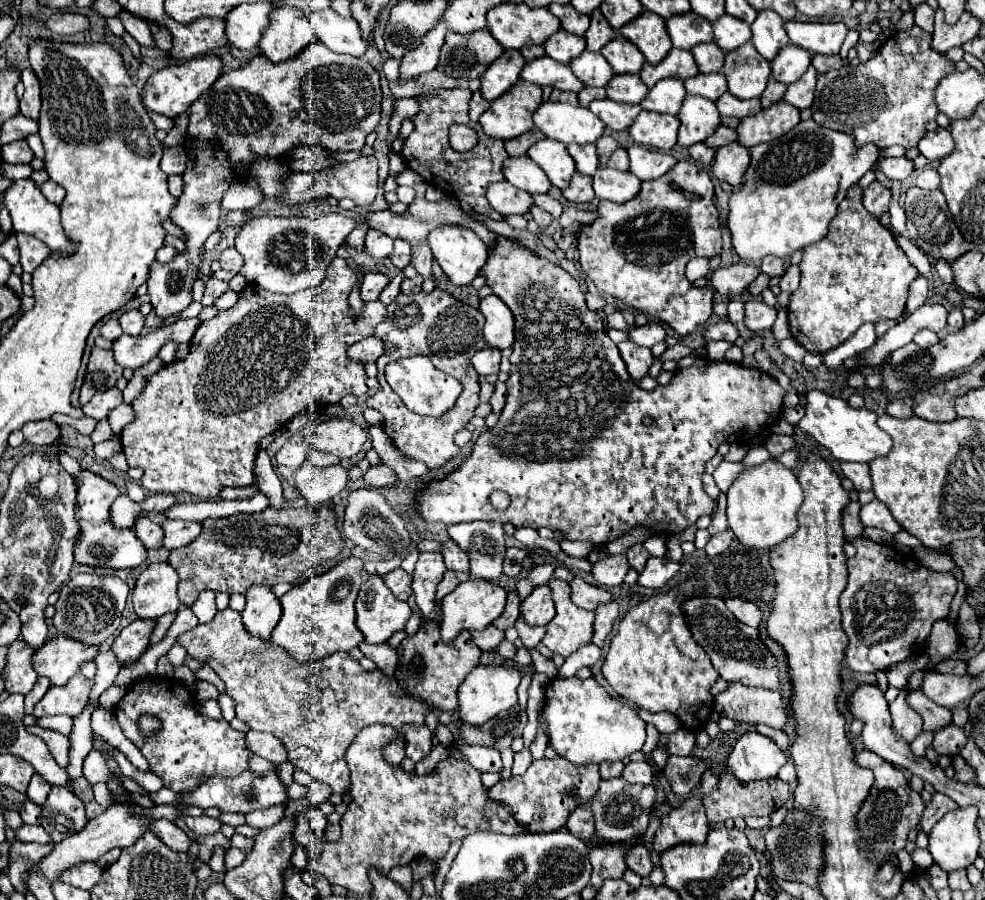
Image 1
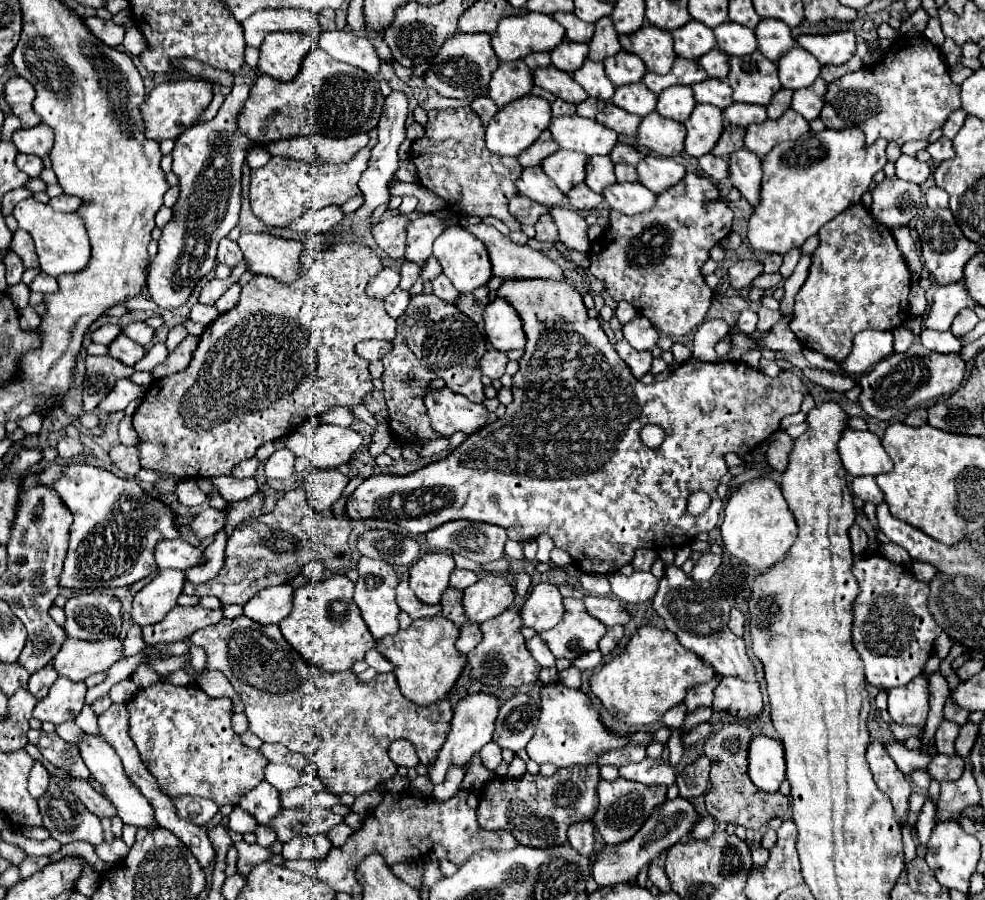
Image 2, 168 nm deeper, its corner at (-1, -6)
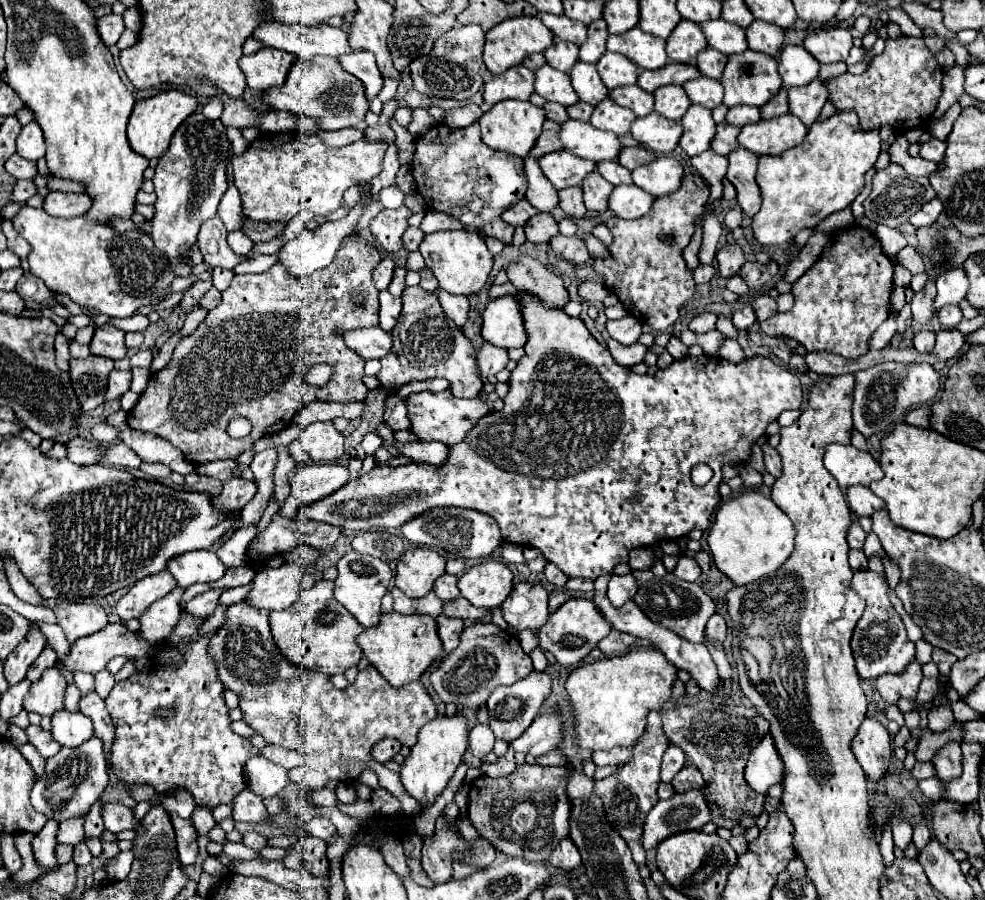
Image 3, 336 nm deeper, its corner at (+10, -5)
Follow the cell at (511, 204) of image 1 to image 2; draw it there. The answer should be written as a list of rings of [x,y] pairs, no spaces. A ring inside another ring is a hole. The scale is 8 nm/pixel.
[[[515,195],[509,201],[509,213],[521,223],[521,225],[535,225],[537,217],[547,213],[547,207],[541,203],[535,203],[523,195]]]

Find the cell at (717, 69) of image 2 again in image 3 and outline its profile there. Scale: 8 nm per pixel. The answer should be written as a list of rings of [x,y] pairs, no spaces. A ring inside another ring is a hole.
[[[706,46],[698,58],[696,58],[696,66],[700,68],[700,72],[708,78],[714,78],[714,80],[720,80],[722,78],[722,72],[724,72],[724,66],[726,66],[726,60],[728,56],[718,52],[716,48],[712,46]]]

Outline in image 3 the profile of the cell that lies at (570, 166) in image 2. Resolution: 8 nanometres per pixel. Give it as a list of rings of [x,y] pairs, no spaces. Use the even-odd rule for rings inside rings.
[[[558,150],[544,154],[540,158],[540,166],[546,174],[546,178],[554,184],[554,188],[562,190],[568,186],[580,186],[582,180],[596,170],[596,164],[584,158],[578,158],[576,154],[568,150]]]

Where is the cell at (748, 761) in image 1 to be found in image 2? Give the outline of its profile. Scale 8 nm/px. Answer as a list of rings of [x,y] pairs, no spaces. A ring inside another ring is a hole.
[[[757,735],[749,745],[749,779],[761,791],[779,791],[785,779],[783,745],[777,739]]]

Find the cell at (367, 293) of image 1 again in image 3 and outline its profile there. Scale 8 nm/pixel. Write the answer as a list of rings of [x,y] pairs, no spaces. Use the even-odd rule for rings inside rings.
[[[384,256],[382,262],[376,266],[376,272],[374,272],[374,284],[376,284],[376,288],[380,288],[380,290],[388,288],[390,280],[392,280],[394,268],[396,268],[394,260],[390,256]]]

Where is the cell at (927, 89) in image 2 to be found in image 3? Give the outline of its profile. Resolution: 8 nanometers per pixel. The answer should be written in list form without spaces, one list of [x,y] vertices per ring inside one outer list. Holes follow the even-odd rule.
[[[900,36],[896,40],[888,38],[884,52],[876,56],[862,74],[854,76],[846,72],[832,78],[828,92],[830,102],[838,110],[852,108],[858,112],[864,130],[880,128],[884,124],[898,124],[900,130],[910,130],[924,126],[924,122],[932,118],[932,112],[936,110],[938,98],[942,94],[942,78],[944,70],[936,62],[934,52],[926,48],[924,38]]]

